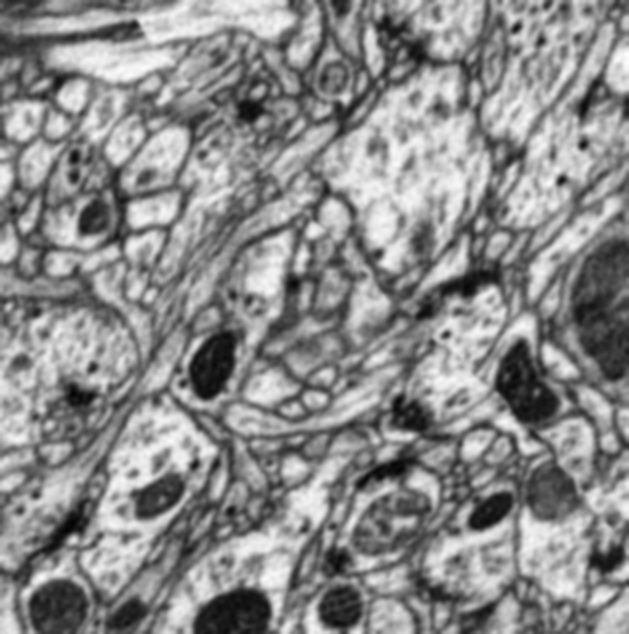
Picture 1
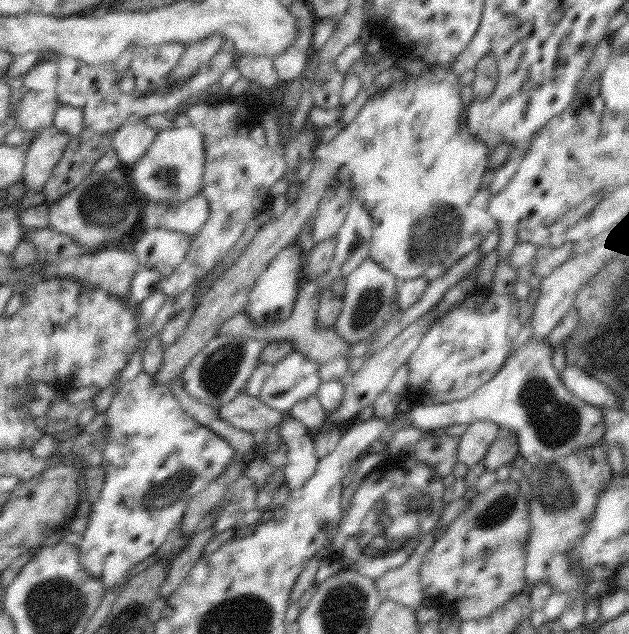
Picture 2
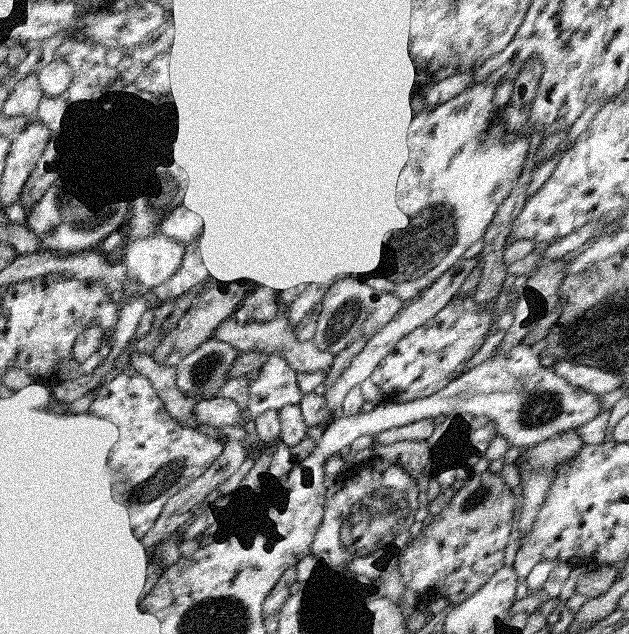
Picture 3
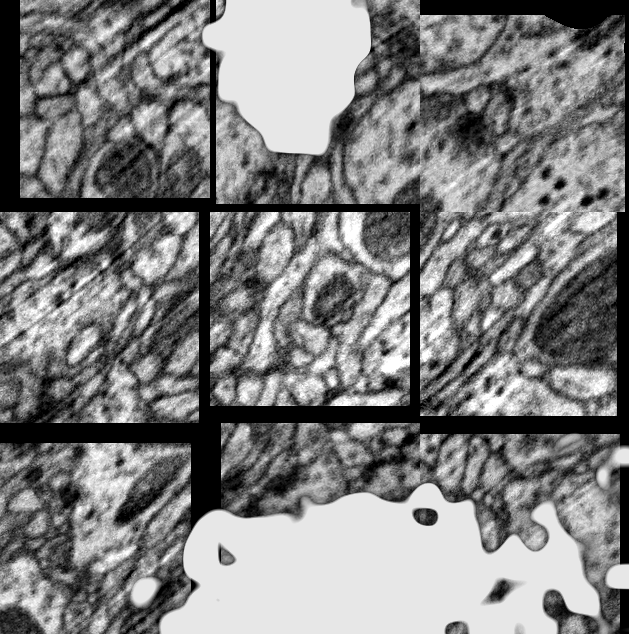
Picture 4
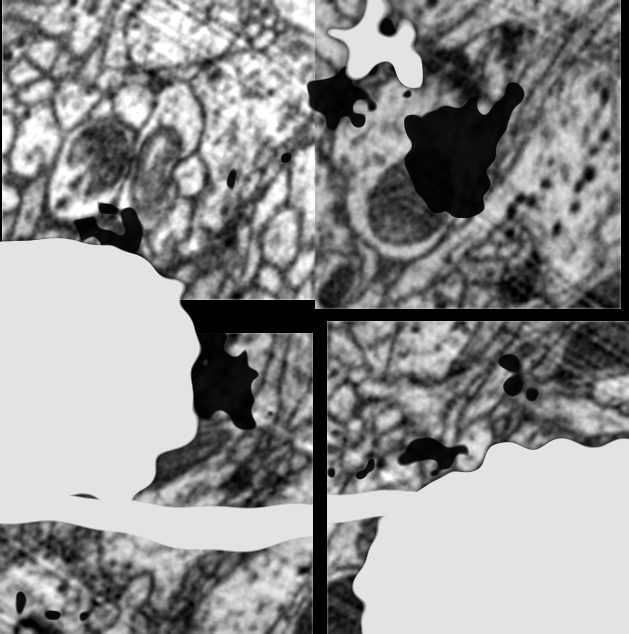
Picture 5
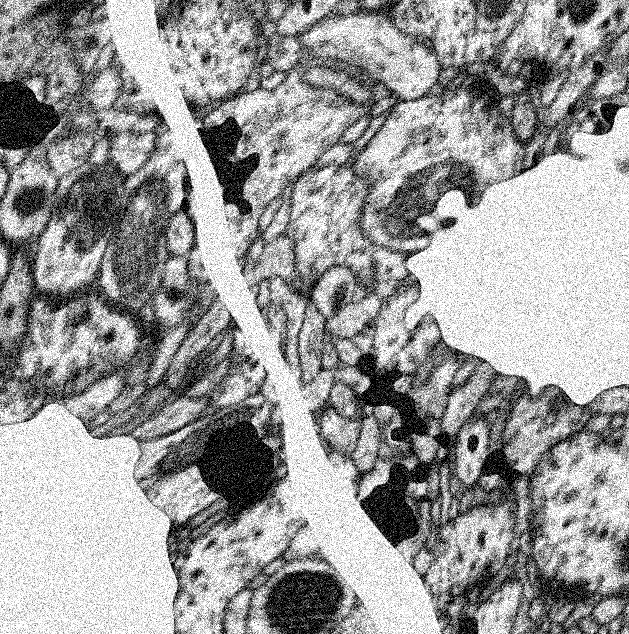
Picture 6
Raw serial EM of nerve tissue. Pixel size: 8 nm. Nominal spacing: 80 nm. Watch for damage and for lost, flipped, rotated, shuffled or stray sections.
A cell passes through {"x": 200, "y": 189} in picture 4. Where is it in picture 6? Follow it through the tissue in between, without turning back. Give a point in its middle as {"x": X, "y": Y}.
{"x": 182, "y": 238}

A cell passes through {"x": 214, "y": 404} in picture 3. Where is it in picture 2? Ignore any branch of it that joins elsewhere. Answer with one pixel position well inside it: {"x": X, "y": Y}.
{"x": 248, "y": 413}

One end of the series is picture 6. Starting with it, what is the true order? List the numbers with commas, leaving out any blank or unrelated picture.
6, 5, 4, 3, 2, 1

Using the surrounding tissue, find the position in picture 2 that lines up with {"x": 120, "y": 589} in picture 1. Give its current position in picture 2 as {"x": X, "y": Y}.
{"x": 119, "y": 589}

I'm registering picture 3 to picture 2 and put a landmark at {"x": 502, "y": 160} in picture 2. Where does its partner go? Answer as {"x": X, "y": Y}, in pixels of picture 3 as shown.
{"x": 538, "y": 159}

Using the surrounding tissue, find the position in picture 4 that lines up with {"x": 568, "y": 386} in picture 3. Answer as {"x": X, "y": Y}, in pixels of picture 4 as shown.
{"x": 548, "y": 390}

